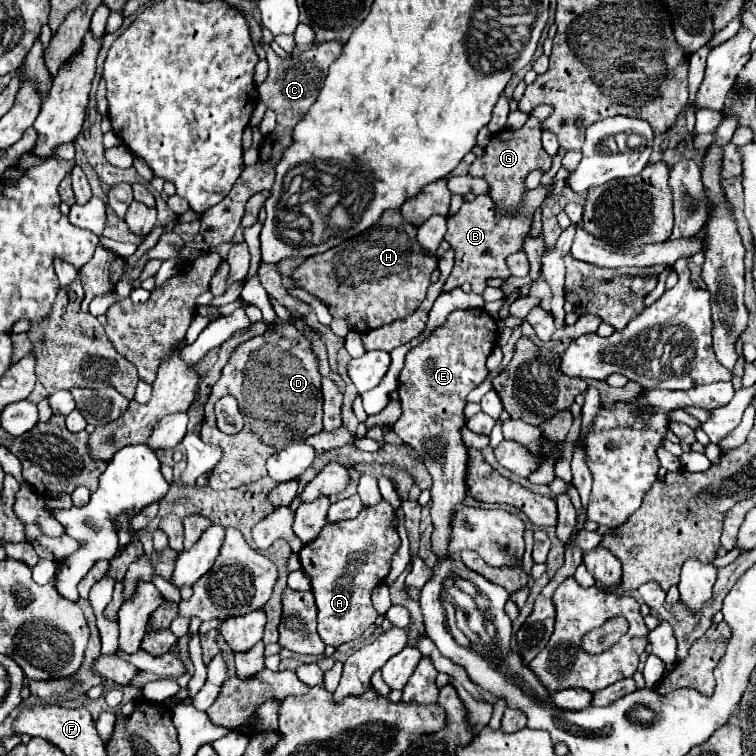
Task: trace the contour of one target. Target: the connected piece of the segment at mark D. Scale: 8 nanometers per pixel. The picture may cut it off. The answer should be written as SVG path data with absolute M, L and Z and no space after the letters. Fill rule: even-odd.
M279 319L277 323L277 331L267 331L265 335L253 337L235 349L205 403L205 421L199 437L201 441L209 441L211 445L219 445L223 449L223 457L209 477L209 485L213 489L241 487L265 477L265 461L271 455L295 441L305 441L323 429L319 363L311 353L309 341L293 325L281 323ZM223 395L233 395L241 409L251 409L251 421L249 415L245 415L245 427L237 435L225 435L215 425L213 405Z

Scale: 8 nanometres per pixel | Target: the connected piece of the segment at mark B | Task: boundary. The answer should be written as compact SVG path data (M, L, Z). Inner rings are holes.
M537 187L533 191L527 191L525 195L527 197L523 197L523 203L515 209L513 215L497 217L493 199L489 195L477 195L473 201L463 203L457 215L447 219L445 241L449 241L449 245L455 249L455 267L453 267L451 275L447 277L443 291L451 291L455 287L461 287L463 283L471 283L471 289L477 295L483 295L483 291L487 287L487 279L491 279L491 277L507 279L509 277L505 257L509 253L523 249L523 237L529 231L533 213L543 203L547 191L545 191L545 187Z

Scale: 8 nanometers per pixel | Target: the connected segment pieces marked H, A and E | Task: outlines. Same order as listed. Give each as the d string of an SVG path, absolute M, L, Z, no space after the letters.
M387 211L361 235L347 239L325 253L307 257L293 271L291 279L295 287L301 287L323 301L333 317L349 321L351 331L355 331L355 317L361 317L361 313L365 313L365 329L379 329L409 317L425 299L429 277L435 267L435 253L425 253L425 249L417 245L417 227L407 223L399 211Z
M387 501L365 507L355 519L329 523L319 537L307 543L299 561L311 579L311 591L317 603L317 633L325 645L339 647L371 627L377 611L371 605L371 591L387 577L391 555L401 539L393 527L393 509Z
M485 309L453 311L447 315L447 321L431 333L431 337L405 355L405 365L399 375L397 391L403 415L393 425L393 431L403 439L403 443L411 445L419 453L433 477L431 517L435 531L431 535L431 549L439 561L451 557L451 519L455 507L467 497L467 447L459 435L459 429L465 425L463 407L467 405L465 399L469 391L489 375L485 359L493 351L495 337L497 323Z

